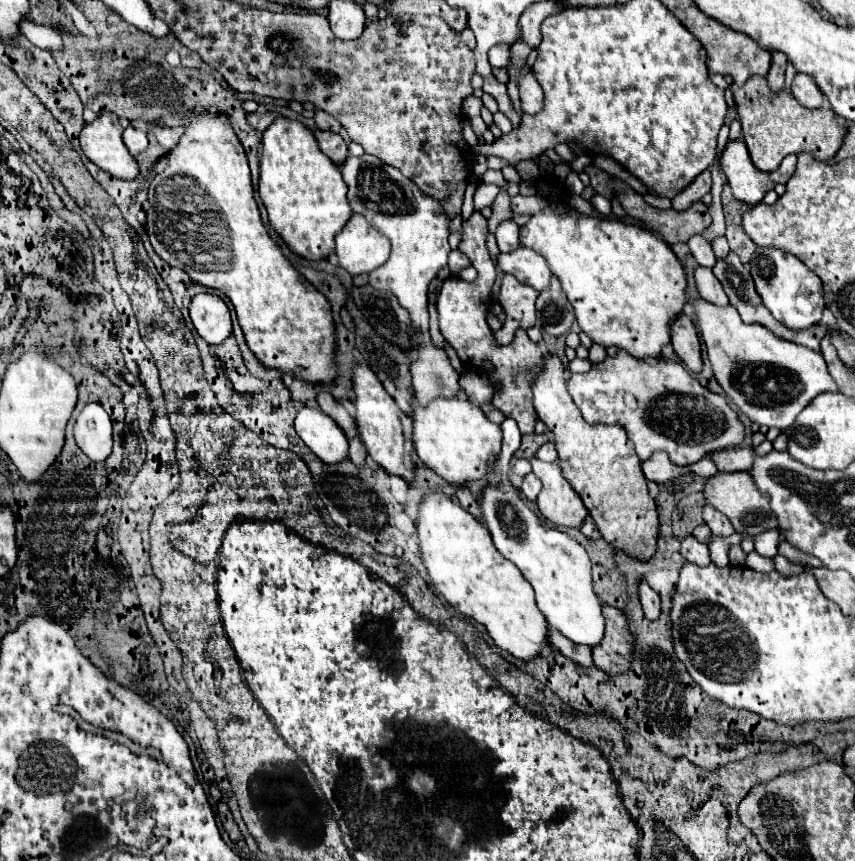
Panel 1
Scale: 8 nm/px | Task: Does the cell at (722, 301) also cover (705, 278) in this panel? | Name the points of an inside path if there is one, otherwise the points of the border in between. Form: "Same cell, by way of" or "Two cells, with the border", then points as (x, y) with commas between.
Same cell, by way of (712, 293)

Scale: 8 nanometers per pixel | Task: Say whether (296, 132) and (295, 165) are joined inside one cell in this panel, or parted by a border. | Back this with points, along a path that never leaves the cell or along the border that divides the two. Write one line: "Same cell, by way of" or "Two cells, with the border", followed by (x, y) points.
Same cell, by way of (296, 164)

